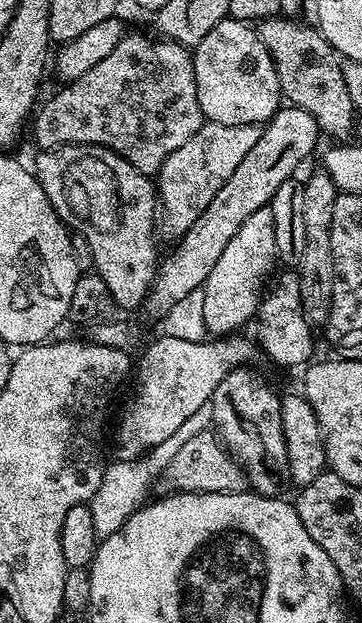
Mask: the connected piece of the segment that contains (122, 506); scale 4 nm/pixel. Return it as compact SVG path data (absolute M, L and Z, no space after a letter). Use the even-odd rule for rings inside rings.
M211 404L202 405L199 410L193 411L193 415L189 415L189 419L185 419L185 423L181 423L181 427L177 427L177 431L173 431L173 435L169 435L169 439L165 439L165 443L157 443L157 447L153 447L148 453L132 461L112 460L112 465L110 462L104 468L101 475L101 487L97 487L97 491L89 502L93 515L93 531L97 531L97 535L101 539L113 535L117 531L121 531L121 527L125 527L129 518L148 500L147 491L158 482L159 474L167 466L169 459L173 459L173 455L177 455L178 449L186 441L193 439L193 435L197 435L197 431L211 425L212 415Z

